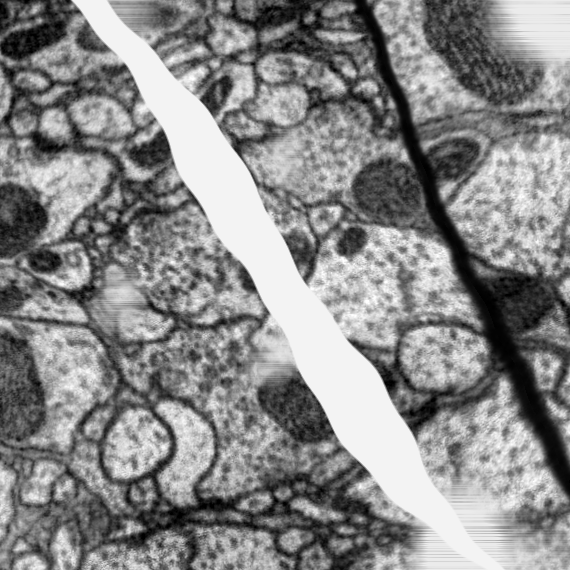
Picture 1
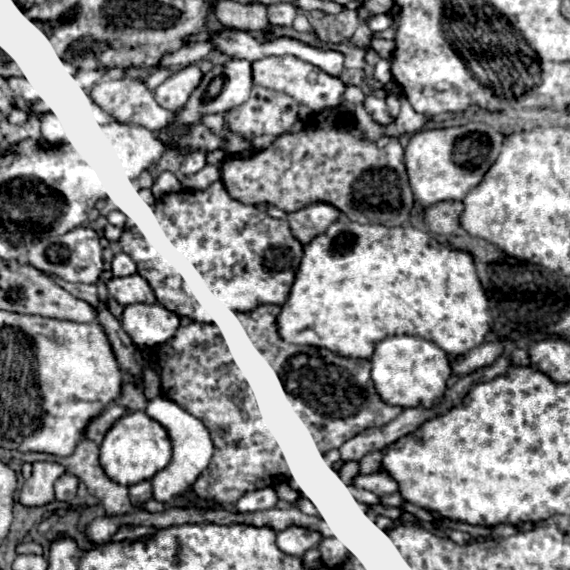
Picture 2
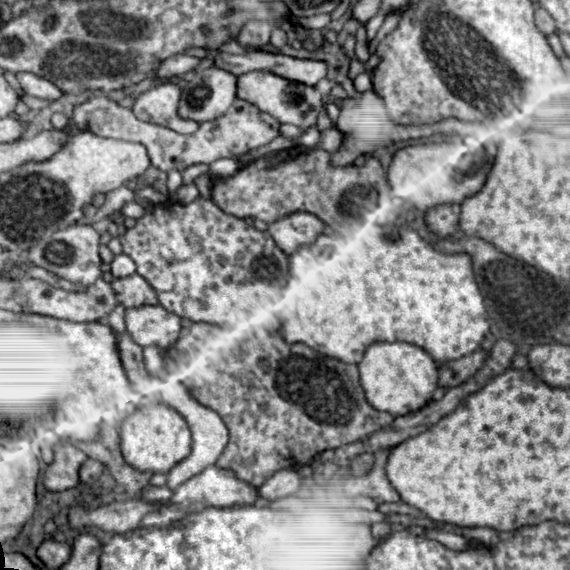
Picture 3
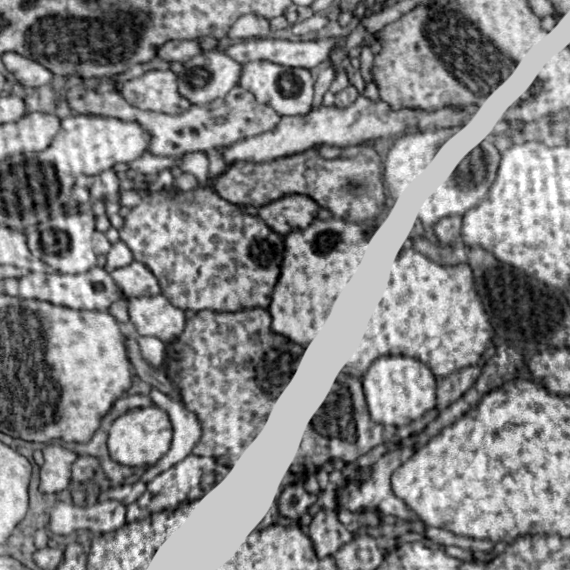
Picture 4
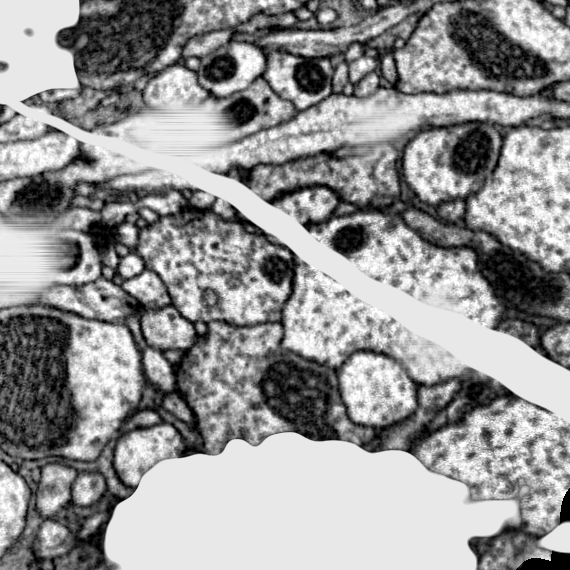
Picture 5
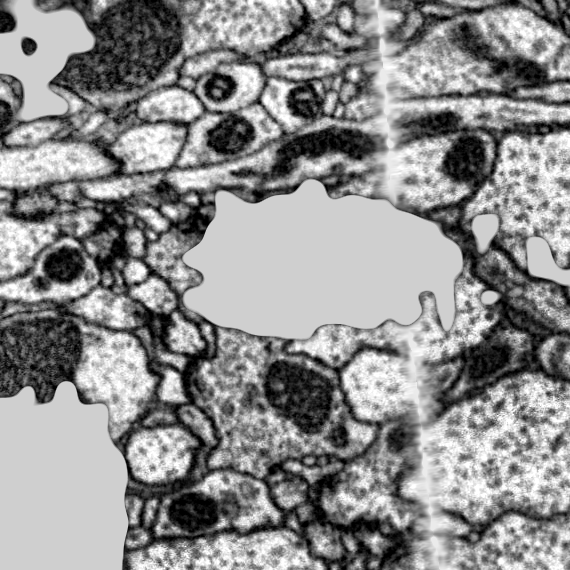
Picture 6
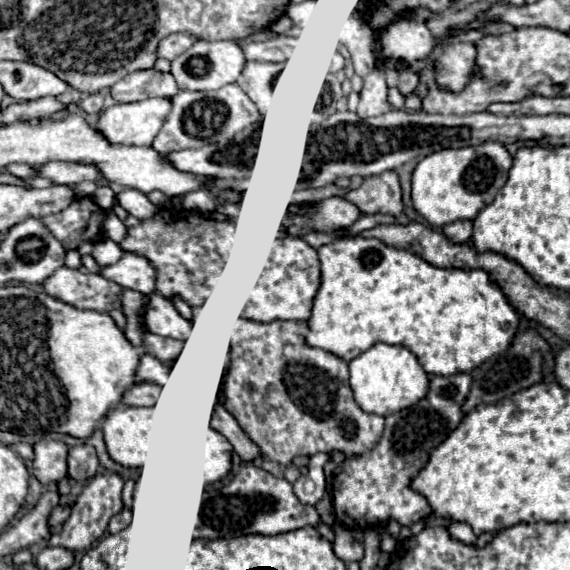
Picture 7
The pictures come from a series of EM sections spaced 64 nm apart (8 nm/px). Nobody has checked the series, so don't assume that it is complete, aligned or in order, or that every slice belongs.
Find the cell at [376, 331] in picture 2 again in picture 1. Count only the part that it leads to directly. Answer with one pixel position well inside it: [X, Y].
[374, 278]

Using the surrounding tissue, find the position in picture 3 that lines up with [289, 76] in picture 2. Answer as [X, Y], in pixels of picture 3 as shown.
[267, 91]

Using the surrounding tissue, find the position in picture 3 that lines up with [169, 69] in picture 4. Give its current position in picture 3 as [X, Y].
[175, 84]

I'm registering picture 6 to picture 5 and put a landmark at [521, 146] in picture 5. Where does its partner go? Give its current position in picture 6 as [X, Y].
[514, 149]

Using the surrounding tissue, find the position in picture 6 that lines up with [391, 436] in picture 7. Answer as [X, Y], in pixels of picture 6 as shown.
[382, 441]

